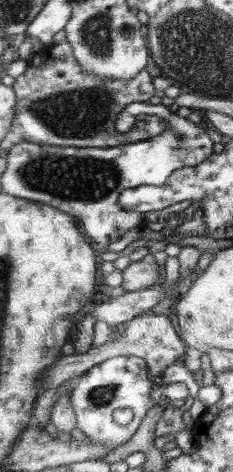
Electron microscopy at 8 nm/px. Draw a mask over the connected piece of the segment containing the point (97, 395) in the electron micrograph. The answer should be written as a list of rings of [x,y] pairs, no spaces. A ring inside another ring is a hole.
[[[138,356],[111,357],[90,368],[77,380],[79,384],[69,394],[77,428],[94,444],[103,444],[112,450],[127,443],[135,435],[147,412],[156,405],[151,399],[151,388],[155,380],[149,379],[147,361]],[[119,408],[132,410],[133,418],[129,424],[120,425],[113,419],[113,410]]]

